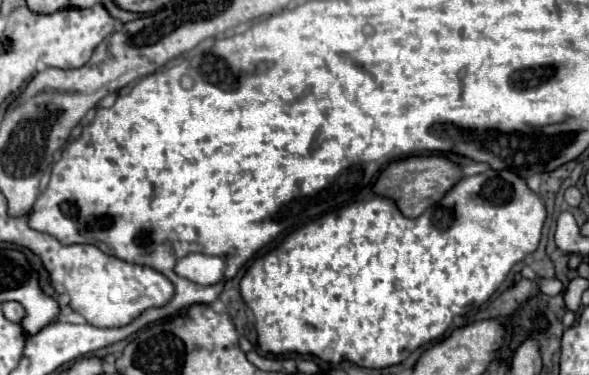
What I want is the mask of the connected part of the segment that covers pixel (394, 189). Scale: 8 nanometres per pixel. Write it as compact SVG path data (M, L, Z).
M408 157L402 161L394 161L390 163L378 177L378 181L374 183L372 191L374 195L392 199L396 203L396 207L402 211L404 217L408 219L416 219L418 215L422 215L428 207L436 205L450 187L454 187L454 183L462 177L460 167L450 163L444 157Z

